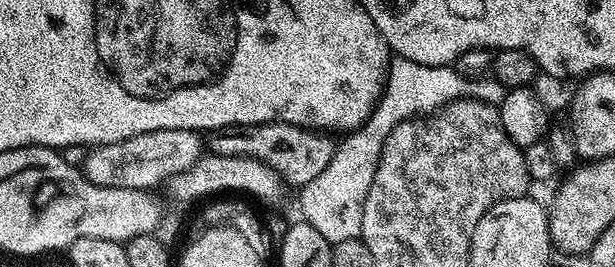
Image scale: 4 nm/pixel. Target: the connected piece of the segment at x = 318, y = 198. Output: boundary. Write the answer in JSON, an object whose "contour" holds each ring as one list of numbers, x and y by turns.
{"contour":[[394,57,389,63,389,75,385,77,385,88,371,116,360,129,346,133,342,142,336,143,331,164,311,180,311,184,300,187,300,217,319,236,336,244,343,240,360,238,363,228,363,204,367,192,371,192,371,180,375,180,375,168,383,150,385,137,401,122,440,110,448,101,445,96,445,66,415,64,415,60]]}

